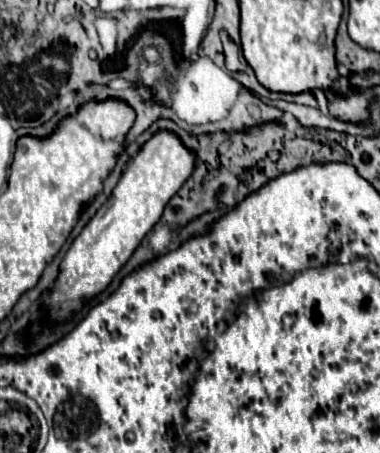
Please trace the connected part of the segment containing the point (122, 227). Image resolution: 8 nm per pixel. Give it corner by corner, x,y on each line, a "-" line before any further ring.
158,131
140,147
112,195
66,251
60,265
60,275
44,301
52,321
64,321
70,313
82,307
84,299
90,299
108,287
112,277
130,259
142,237
160,219
164,205
186,183
192,171
194,149
188,149
174,131

